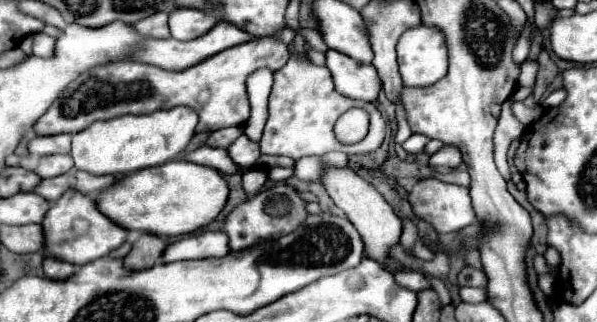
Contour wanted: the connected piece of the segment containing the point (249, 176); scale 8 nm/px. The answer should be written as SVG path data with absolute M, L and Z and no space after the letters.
M250 167L242 173L242 179L244 179L244 191L248 193L248 197L256 195L260 191L260 187L266 183L268 179L268 173L260 167Z

